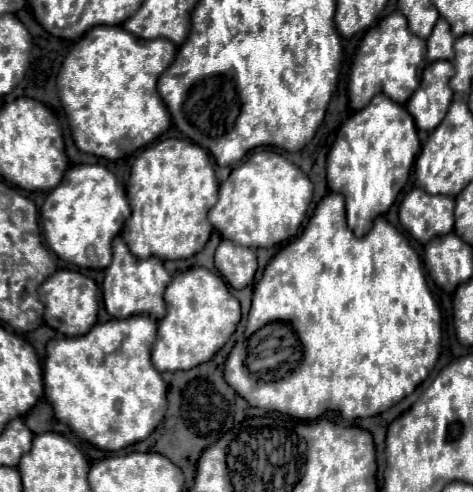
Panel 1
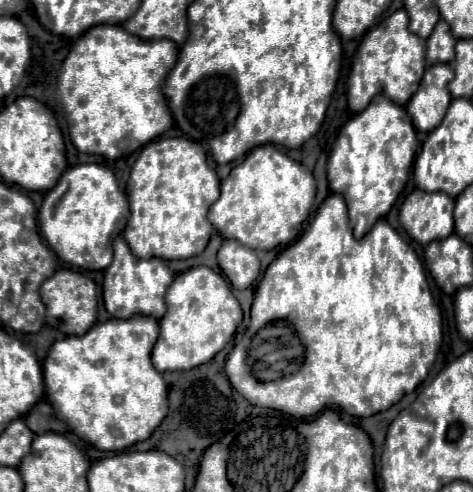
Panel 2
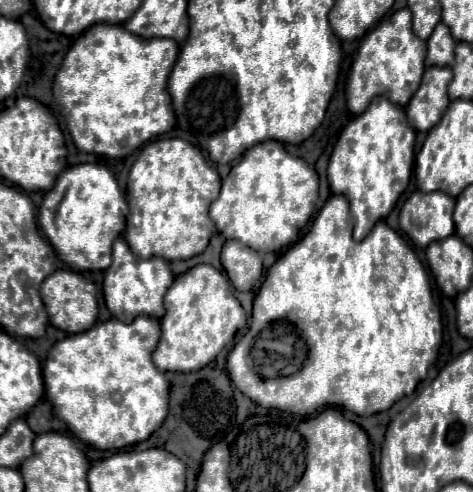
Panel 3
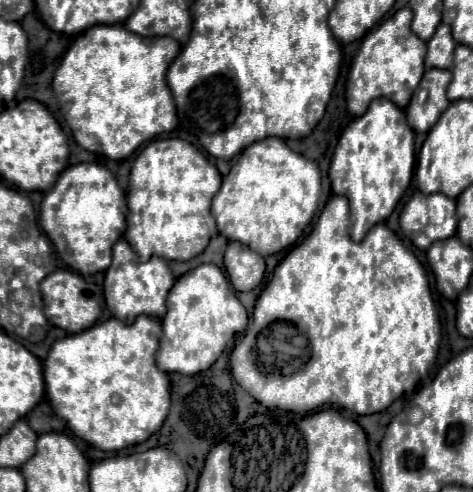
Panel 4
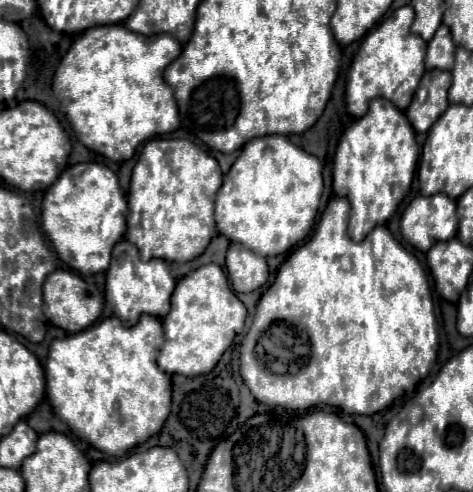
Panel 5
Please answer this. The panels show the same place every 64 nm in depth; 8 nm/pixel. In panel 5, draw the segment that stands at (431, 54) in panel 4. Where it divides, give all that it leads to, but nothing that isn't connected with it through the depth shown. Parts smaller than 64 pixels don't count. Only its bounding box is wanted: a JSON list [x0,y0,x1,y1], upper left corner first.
[425,24,456,72]

